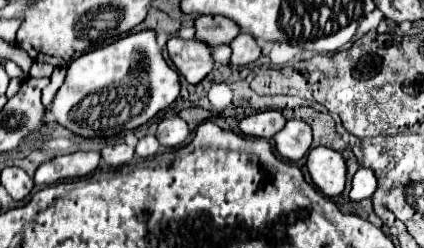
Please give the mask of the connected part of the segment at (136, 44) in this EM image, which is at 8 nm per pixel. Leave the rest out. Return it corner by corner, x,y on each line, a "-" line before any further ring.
140,31
70,61
66,79
54,95
50,111
58,125
80,137
106,139
144,125
168,107
178,93
180,77
164,61
154,31

